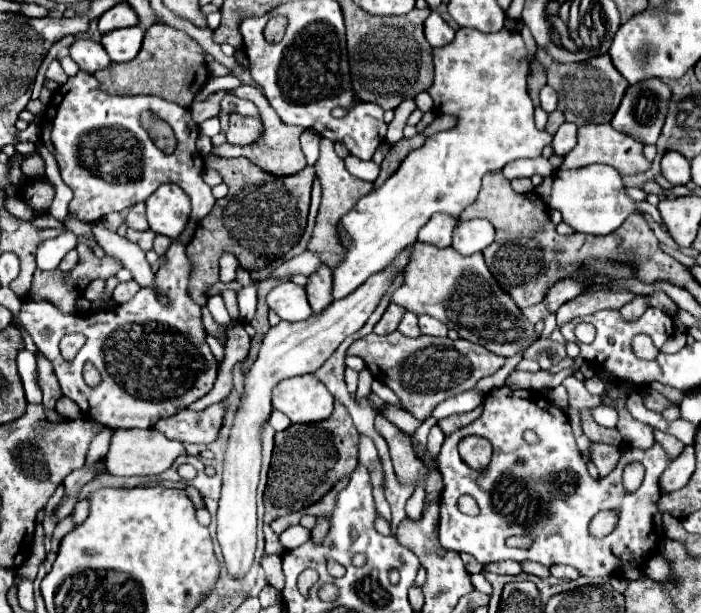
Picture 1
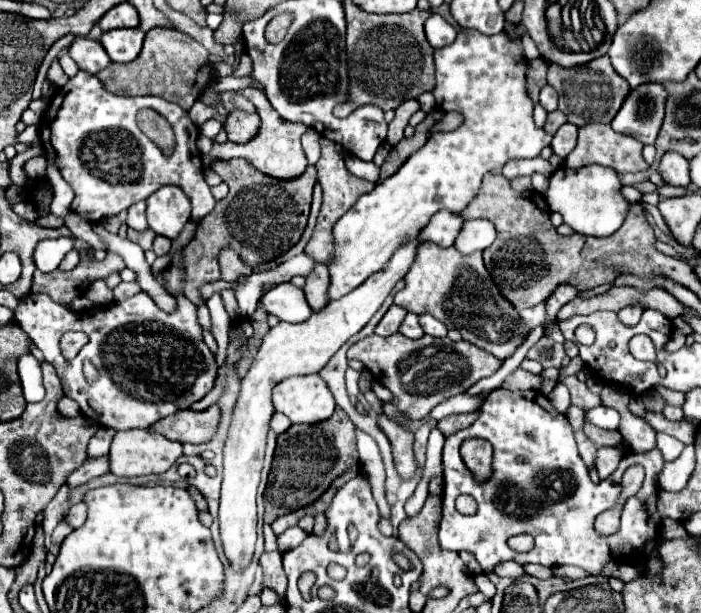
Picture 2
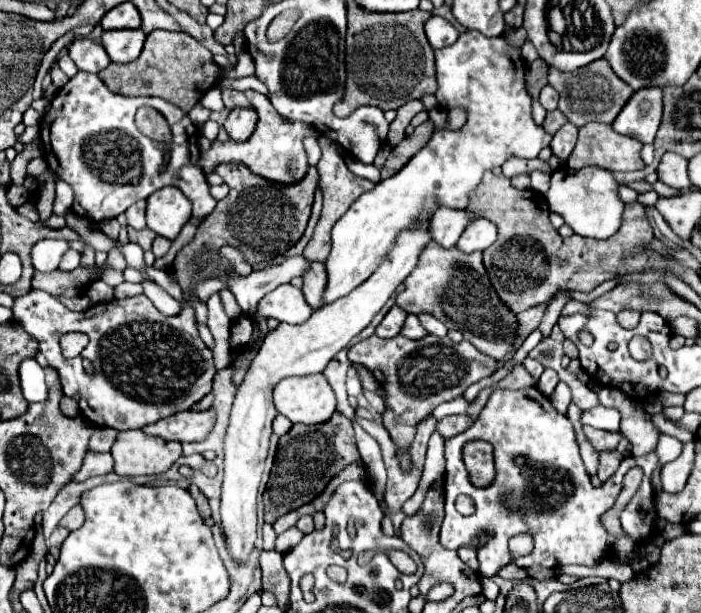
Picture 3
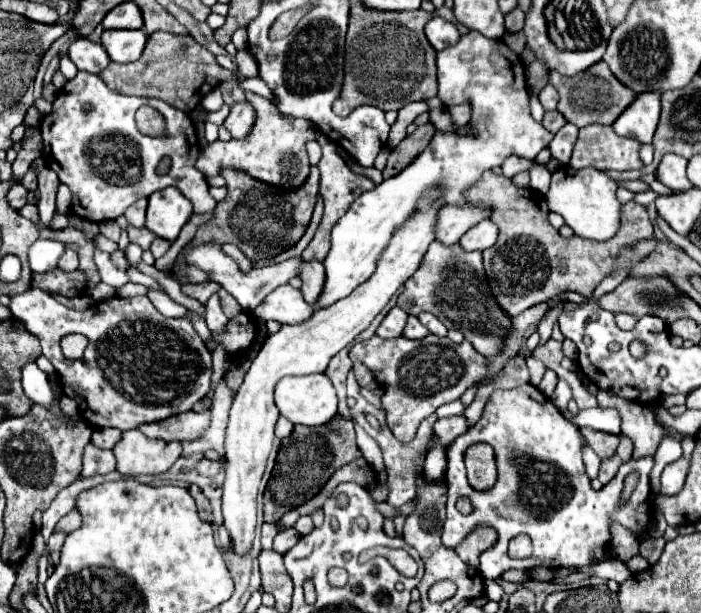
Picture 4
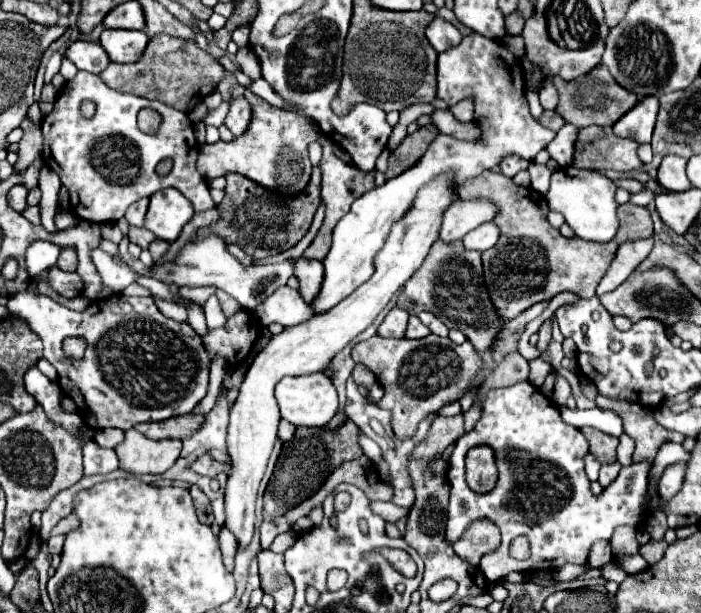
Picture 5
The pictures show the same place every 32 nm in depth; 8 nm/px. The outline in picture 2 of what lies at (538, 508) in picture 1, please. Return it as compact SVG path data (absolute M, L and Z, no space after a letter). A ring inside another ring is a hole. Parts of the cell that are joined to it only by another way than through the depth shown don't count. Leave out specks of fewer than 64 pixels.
M496 388L484 400L478 420L472 426L448 436L444 442L440 546L456 552L472 552L480 562L484 574L492 572L492 568L500 562L514 560L518 564L536 562L542 566L572 564L584 568L590 576L600 576L606 566L630 560L622 554L626 544L632 548L634 554L640 556L648 544L658 540L660 516L656 510L656 480L664 464L666 460L658 448L650 452L626 450L626 456L622 456L616 472L612 472L606 480L594 484L590 480L586 464L578 454L568 418L560 414L542 392L512 392L506 388ZM528 434L532 434L534 440L528 438ZM466 438L484 438L494 446L492 474L488 480L478 482L468 466L462 462L458 448ZM632 464L644 466L644 484L638 494L630 496L624 502L620 530L616 532L616 536L600 536L592 528L594 518L596 514L618 504L618 498L622 494L622 474ZM460 494L470 494L478 502L476 516L462 516L456 510L454 500ZM514 534L534 536L532 552L516 552L508 548L506 540Z

